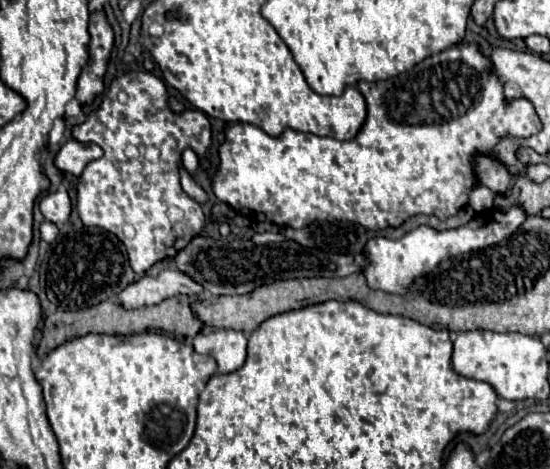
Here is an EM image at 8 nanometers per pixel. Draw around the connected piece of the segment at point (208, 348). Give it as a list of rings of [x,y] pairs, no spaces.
[[[209,330],[193,338],[195,352],[215,358],[219,372],[229,374],[243,366],[247,358],[247,338],[237,330]]]

